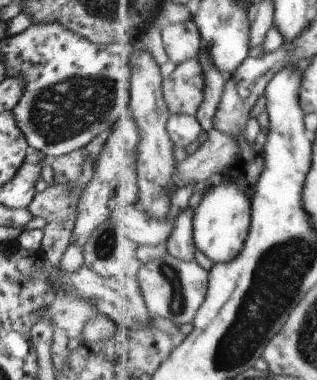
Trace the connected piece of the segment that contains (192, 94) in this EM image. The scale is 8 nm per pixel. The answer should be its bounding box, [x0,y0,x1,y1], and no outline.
[164,59,207,116]

